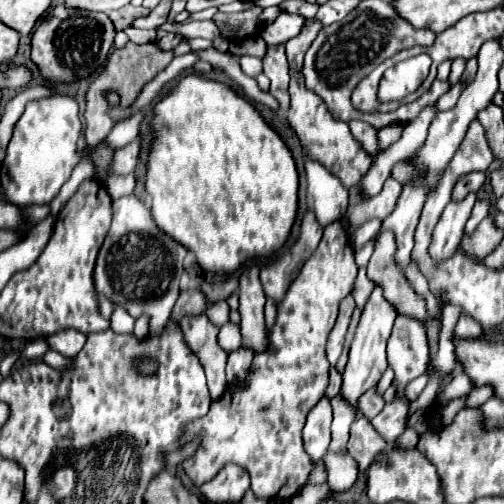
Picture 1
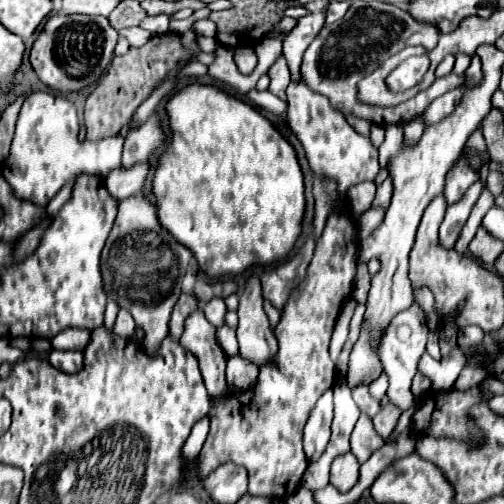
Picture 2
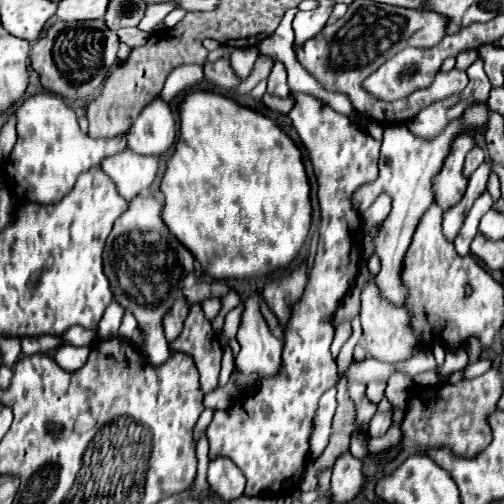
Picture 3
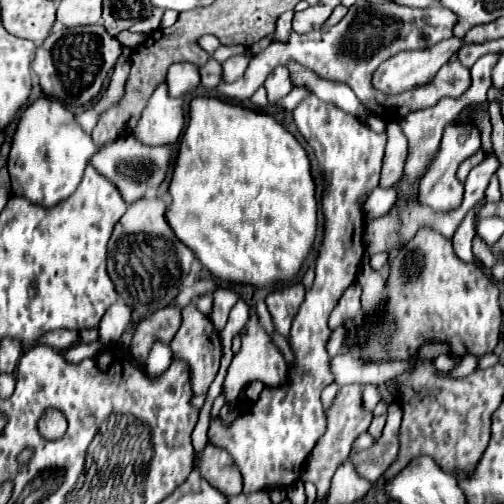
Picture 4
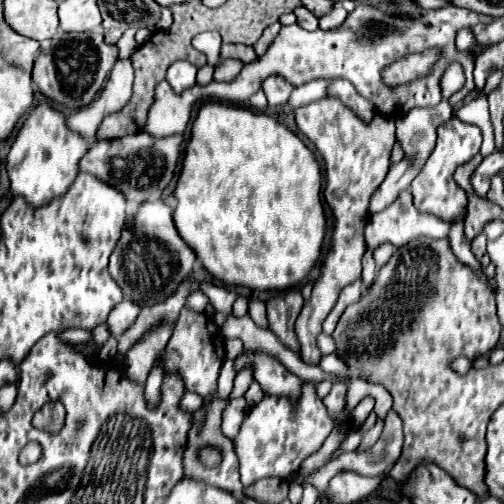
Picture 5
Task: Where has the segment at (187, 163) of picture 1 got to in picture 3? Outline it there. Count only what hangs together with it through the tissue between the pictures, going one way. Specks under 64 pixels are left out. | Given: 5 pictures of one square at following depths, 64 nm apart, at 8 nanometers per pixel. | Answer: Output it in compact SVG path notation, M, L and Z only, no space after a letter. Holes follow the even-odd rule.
M188 92L184 102L180 104L180 118L182 118L182 126L180 126L180 136L176 142L176 150L174 156L168 160L168 168L162 180L162 194L164 194L164 210L162 210L162 220L166 222L166 226L170 228L170 232L184 244L190 248L190 252L194 254L194 258L204 266L206 274L210 274L216 280L246 280L246 278L262 278L268 274L274 274L278 270L288 270L292 266L292 262L296 260L304 240L308 238L310 226L312 226L312 202L310 202L310 182L302 164L302 152L300 148L294 144L294 140L268 116L250 110L246 106L240 106L238 102L222 96L222 94L214 94L214 92Z

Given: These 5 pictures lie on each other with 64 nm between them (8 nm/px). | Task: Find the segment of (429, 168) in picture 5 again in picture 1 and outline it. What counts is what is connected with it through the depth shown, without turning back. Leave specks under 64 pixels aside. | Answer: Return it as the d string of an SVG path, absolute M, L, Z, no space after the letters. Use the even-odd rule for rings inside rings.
M470 172L466 176L460 176L452 188L452 200L462 200L468 192L482 188L486 176L484 172Z

